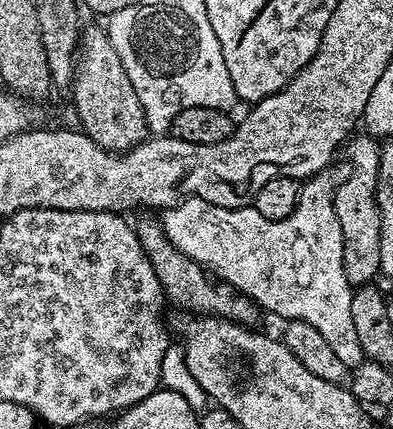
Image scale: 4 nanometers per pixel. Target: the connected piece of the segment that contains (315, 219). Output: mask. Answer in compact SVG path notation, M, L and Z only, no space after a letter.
M318 173L304 180L299 193L299 201L295 205L291 217L283 217L283 221L267 221L267 217L263 217L263 213L259 213L251 205L247 207L220 207L219 205L211 205L202 199L186 197L177 206L168 208L162 214L165 216L160 216L159 222L165 231L165 236L168 237L169 242L172 243L175 249L183 252L188 259L193 259L196 263L204 265L220 282L228 285L230 288L238 287L241 290L238 292L244 298L252 299L262 312L270 311L271 314L278 315L281 321L302 319L307 321L307 325L315 325L315 329L319 329L319 333L327 340L327 345L331 345L331 350L338 355L339 361L343 361L346 367L352 369L357 364L366 362L366 358L363 353L363 345L359 345L359 333L355 333L355 324L351 317L351 297L355 288L353 284L347 281L347 273L343 273L343 229L339 229L339 217L335 217L334 190L335 179L332 179L329 173Z

